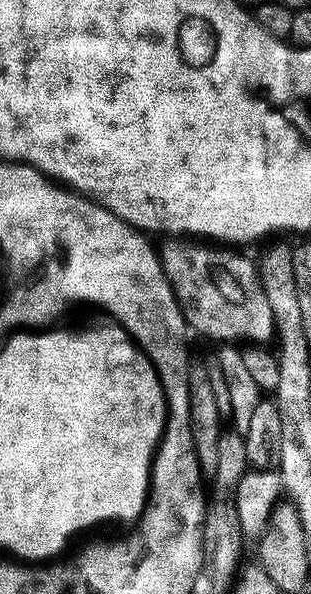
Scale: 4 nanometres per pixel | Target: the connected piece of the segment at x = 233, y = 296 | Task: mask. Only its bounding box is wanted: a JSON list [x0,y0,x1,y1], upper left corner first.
[160,240,275,344]

